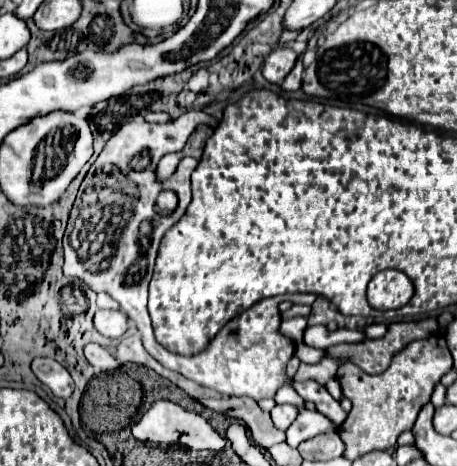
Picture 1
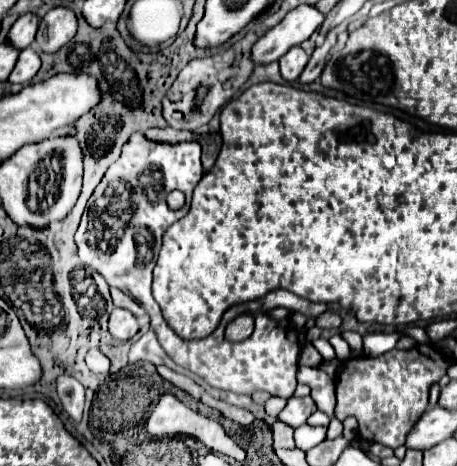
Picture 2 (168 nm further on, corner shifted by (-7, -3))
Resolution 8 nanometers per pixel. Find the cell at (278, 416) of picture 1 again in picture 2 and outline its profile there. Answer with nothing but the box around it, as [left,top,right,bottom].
[279,396,317,428]

